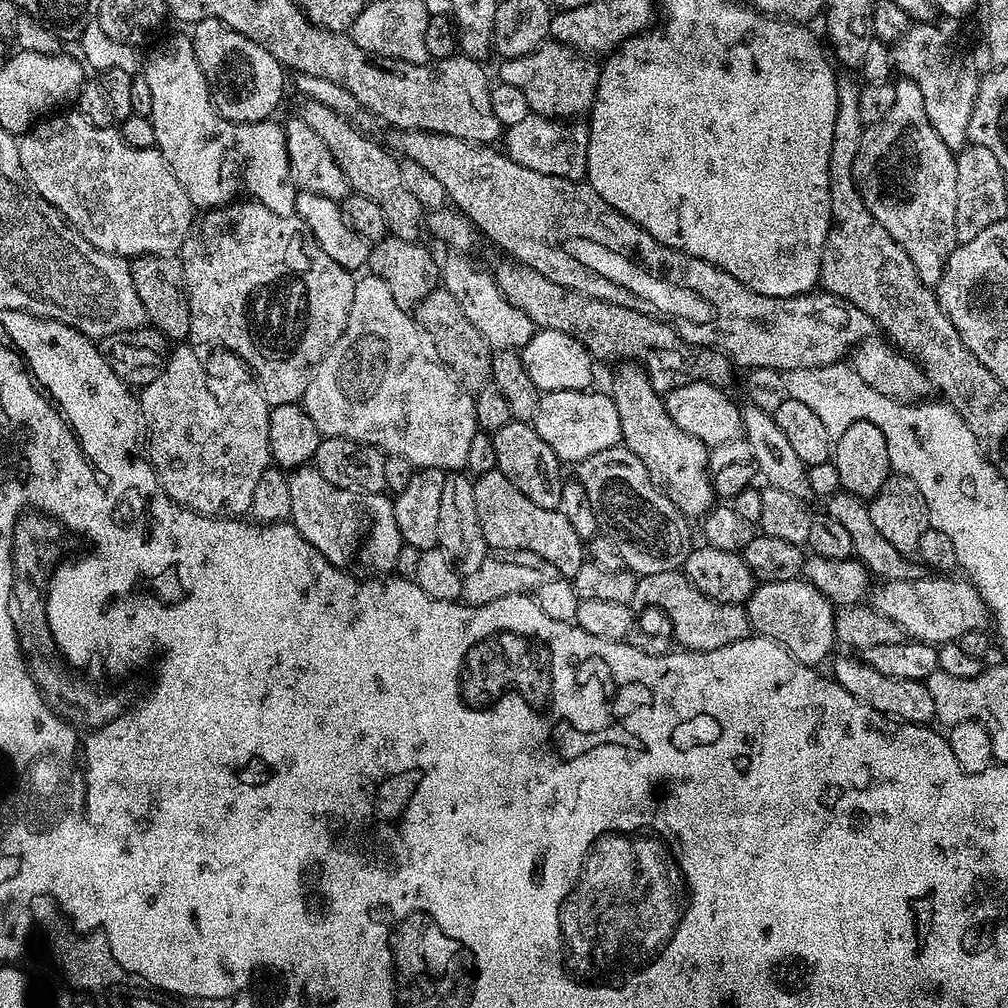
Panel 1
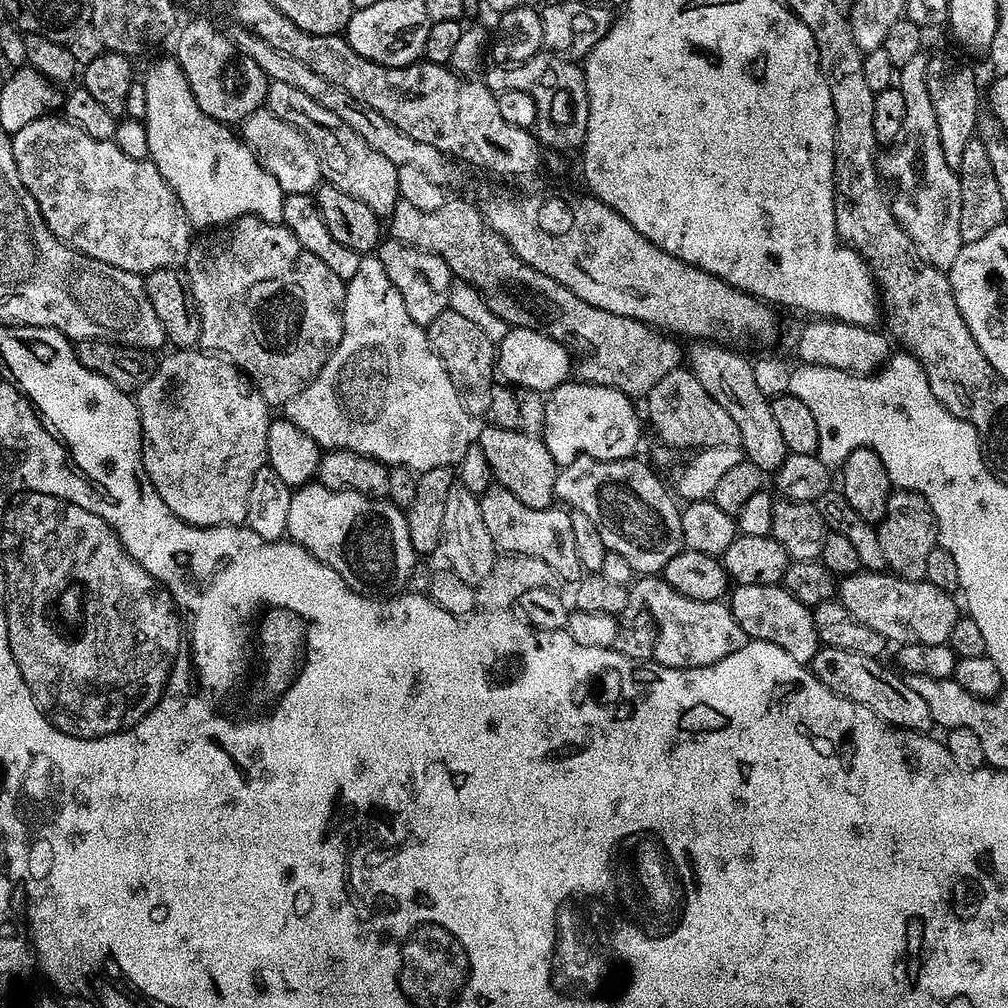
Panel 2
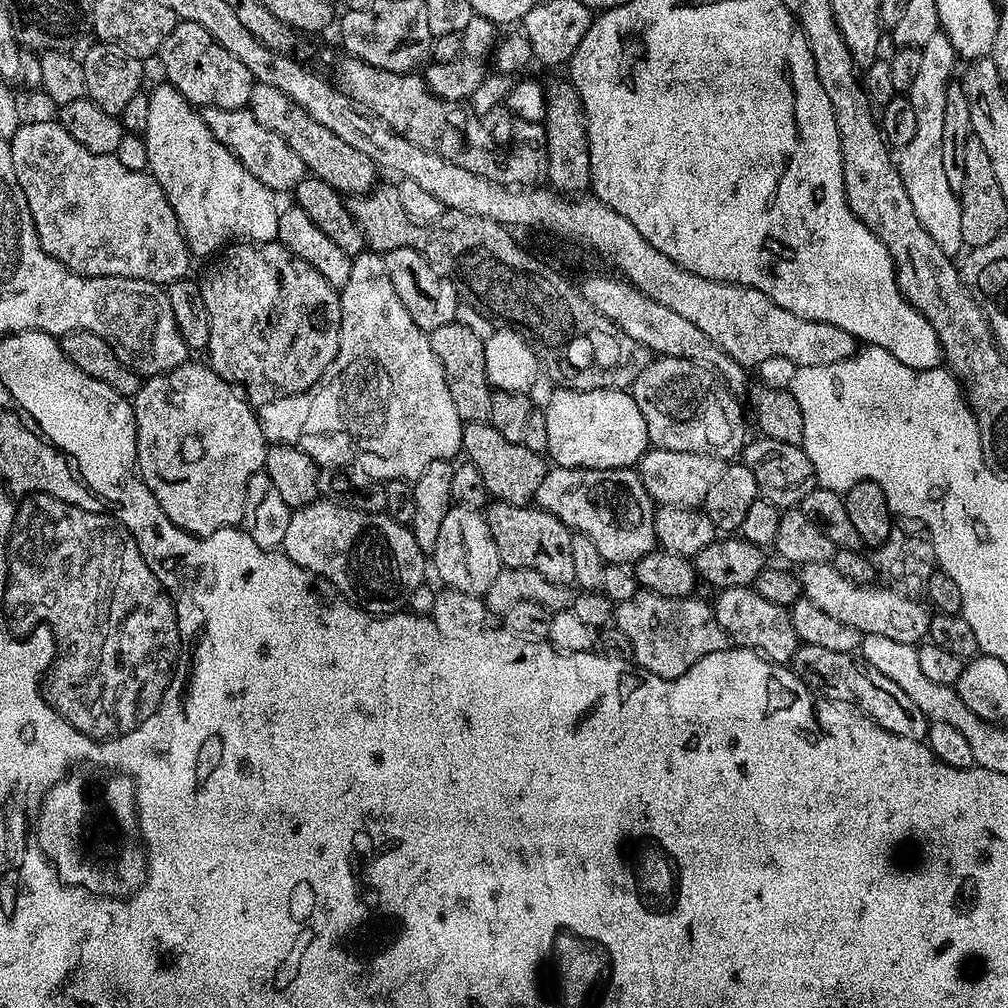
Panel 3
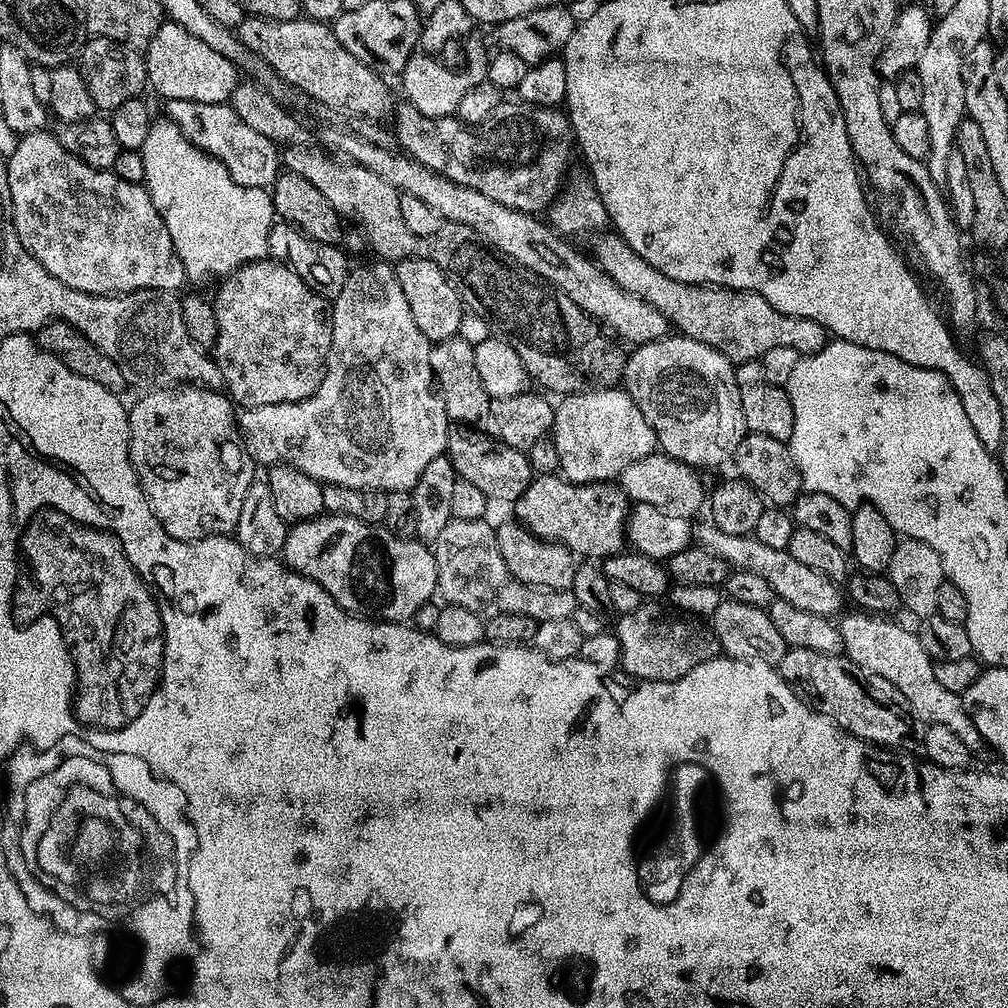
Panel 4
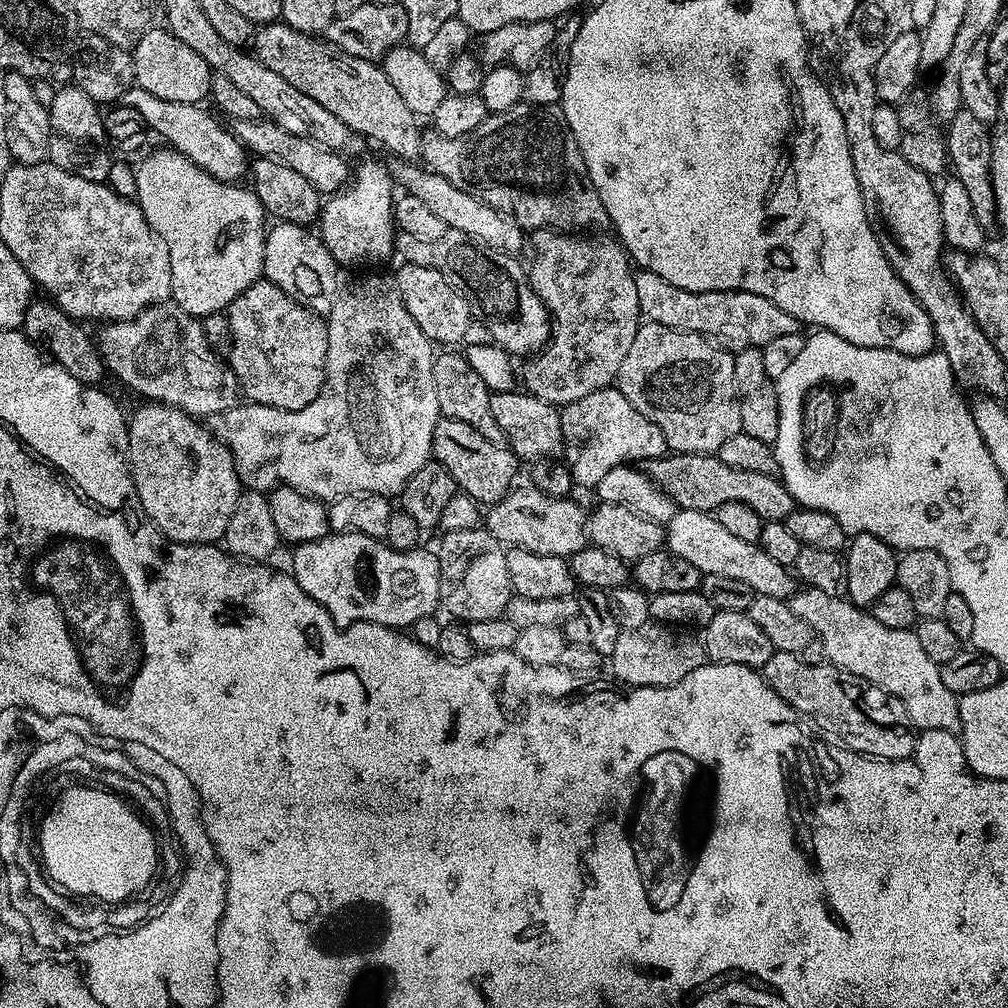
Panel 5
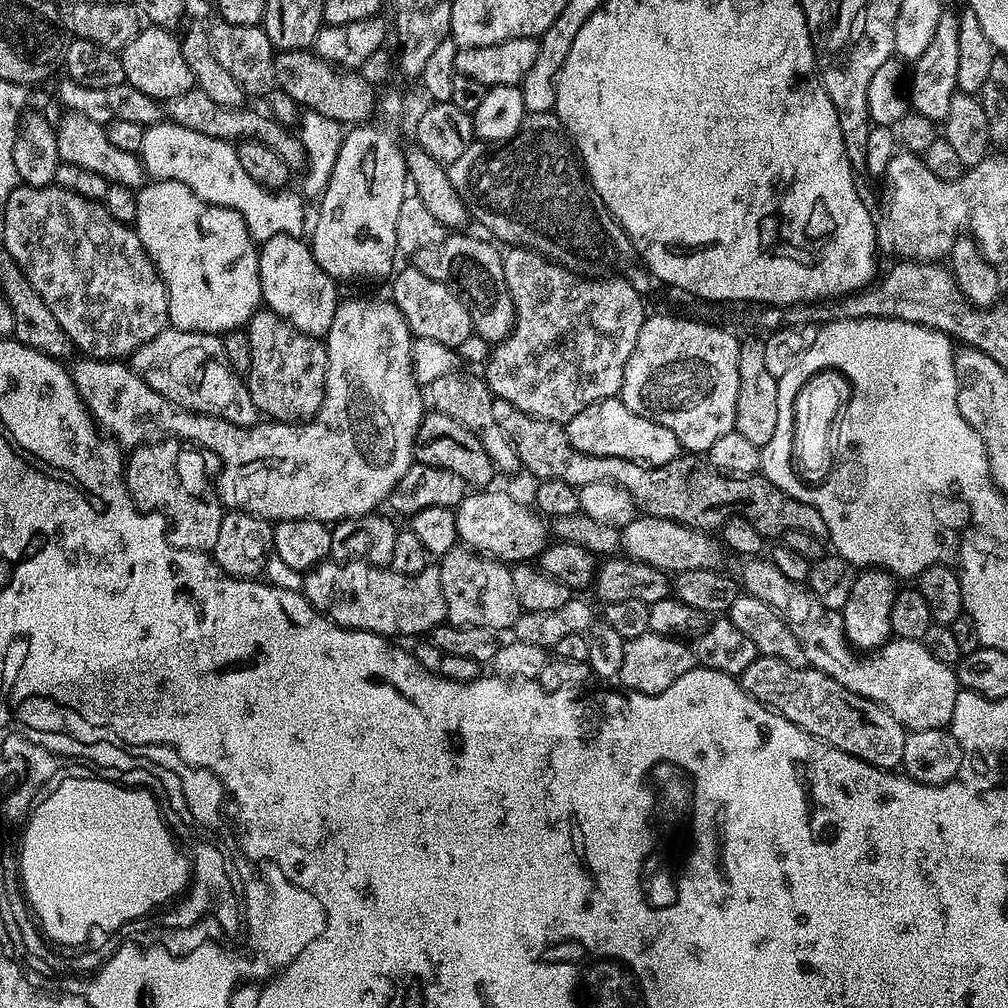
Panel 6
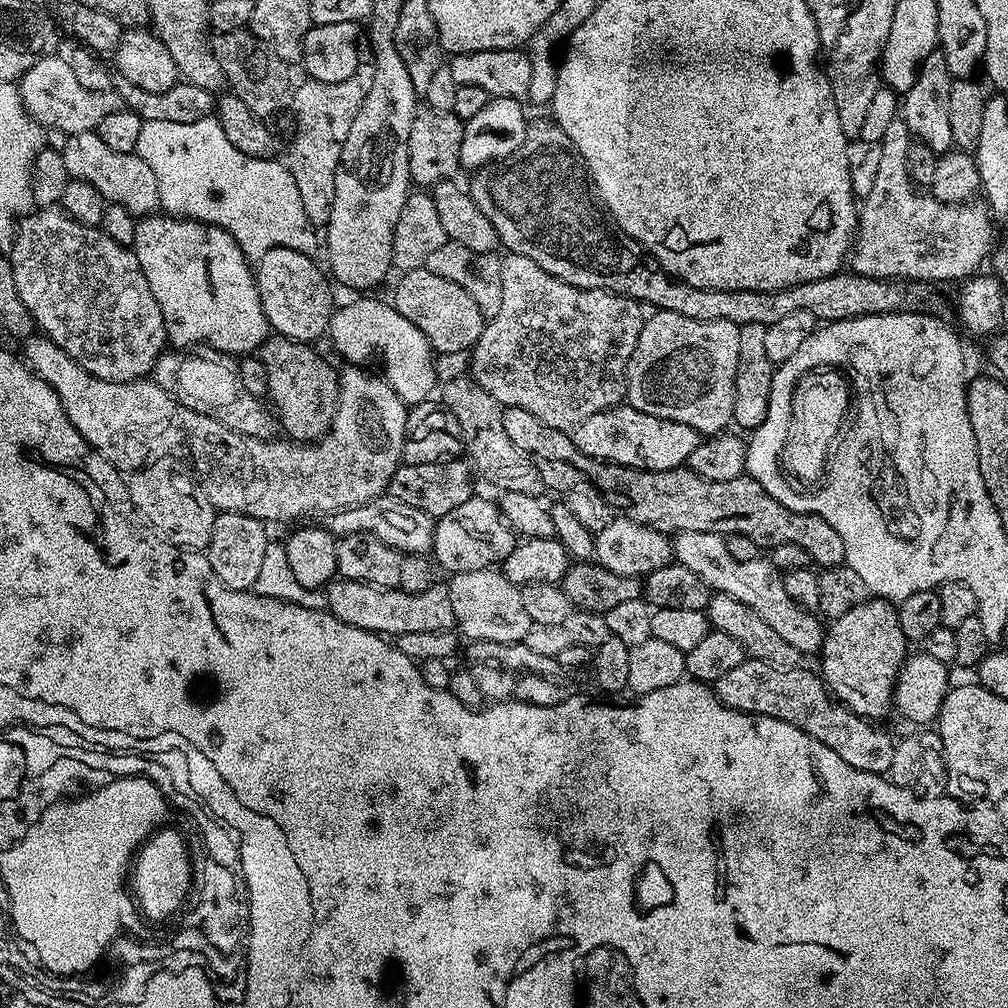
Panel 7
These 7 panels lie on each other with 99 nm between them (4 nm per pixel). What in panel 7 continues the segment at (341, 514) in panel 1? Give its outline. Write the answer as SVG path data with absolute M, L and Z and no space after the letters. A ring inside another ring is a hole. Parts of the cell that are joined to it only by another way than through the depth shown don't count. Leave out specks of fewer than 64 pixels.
M343 578L333 579L327 585L327 611L337 616L342 622L353 624L355 628L364 628L367 632L383 634L388 638L395 638L406 634L419 632L447 632L455 625L454 610L450 610L450 594L443 583L434 582L421 592L402 592L399 588L375 588L373 584L363 584L357 580Z

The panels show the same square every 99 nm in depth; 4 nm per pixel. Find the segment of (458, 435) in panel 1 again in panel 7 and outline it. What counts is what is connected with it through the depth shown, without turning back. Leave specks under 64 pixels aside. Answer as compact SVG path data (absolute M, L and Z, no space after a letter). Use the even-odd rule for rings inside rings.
M33 334L23 344L24 363L55 390L74 430L78 430L78 434L82 434L82 438L86 438L89 446L102 454L102 458L109 460L120 473L131 474L145 467L144 452L149 452L152 458L168 458L164 456L185 448L190 455L200 459L199 487L212 507L220 512L237 512L265 522L296 520L311 512L341 512L385 495L390 478L402 463L409 409L387 380L363 372L365 369L360 366L348 366L345 372L339 373L340 404L326 435L315 442L293 442L287 438L259 440L238 434L222 422L176 403L173 396L166 394L166 390L151 378L126 382L98 378L78 366L78 362L74 362L74 358L70 358L70 354L66 354L66 350L58 347L49 336Z

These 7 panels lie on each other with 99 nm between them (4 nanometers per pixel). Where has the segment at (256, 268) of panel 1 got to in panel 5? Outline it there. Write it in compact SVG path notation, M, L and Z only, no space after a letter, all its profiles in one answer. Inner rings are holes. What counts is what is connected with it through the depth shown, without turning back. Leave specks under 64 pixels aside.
M261 279L227 311L232 328L230 367L241 393L253 404L286 412L310 406L328 378L328 325L291 300L278 286Z

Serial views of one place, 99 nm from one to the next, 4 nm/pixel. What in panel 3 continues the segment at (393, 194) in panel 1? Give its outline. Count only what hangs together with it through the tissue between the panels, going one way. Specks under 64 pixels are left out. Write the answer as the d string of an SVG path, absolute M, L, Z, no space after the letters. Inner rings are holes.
M253 83L247 108L254 114L254 118L258 118L258 122L262 122L262 126L266 126L266 130L274 130L274 134L290 142L291 148L296 151L298 158L302 158L305 169L311 175L317 176L319 180L325 180L327 184L334 186L337 192L363 194L377 183L376 163L366 158L362 150L354 150L354 146L342 142L338 134L326 130L322 122L314 122L308 111L299 108L293 100L288 99L276 88Z

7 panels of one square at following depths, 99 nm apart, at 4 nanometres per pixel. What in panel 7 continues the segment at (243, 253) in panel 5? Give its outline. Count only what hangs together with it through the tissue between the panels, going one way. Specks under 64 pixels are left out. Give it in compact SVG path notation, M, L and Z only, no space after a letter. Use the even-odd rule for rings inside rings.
M149 214L137 223L134 238L136 241L131 249L138 258L138 266L142 266L142 274L146 274L146 282L150 282L154 298L158 298L158 310L162 310L169 345L176 348L207 346L239 358L255 353L268 339L268 319L262 310L253 269L229 232L213 224L203 224L201 220Z

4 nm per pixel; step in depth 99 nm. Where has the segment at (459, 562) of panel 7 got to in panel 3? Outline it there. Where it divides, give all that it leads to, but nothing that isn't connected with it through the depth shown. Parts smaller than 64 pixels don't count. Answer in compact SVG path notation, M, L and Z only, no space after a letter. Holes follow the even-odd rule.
M549 467L538 487L535 507L554 514L567 528L580 532L597 544L608 564L635 565L646 554L657 551L656 509L635 467L558 468Z

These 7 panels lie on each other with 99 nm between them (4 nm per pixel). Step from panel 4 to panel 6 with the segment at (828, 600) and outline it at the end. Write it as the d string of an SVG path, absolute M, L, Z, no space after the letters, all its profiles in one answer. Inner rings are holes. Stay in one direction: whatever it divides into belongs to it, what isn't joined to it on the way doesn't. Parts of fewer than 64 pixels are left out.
M651 514L637 515L635 520L623 525L620 532L620 548L629 560L650 564L655 568L679 574L692 568L711 568L717 562L716 544L707 531L680 524L676 520L666 520Z

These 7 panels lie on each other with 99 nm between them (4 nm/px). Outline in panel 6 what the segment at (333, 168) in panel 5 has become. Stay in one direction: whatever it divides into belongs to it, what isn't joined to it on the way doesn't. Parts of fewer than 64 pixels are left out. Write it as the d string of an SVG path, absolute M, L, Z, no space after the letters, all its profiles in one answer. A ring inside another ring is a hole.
M193 90L186 94L178 94L178 98L167 101L166 116L171 123L186 126L186 130L198 130L210 138L218 138L229 142L257 140L266 146L270 146L270 150L274 150L274 154L278 154L278 158L282 158L282 162L286 162L289 169L296 170L296 168L299 168L300 170L305 167L306 157L303 142L299 135L292 133L291 136L288 133L289 129L281 124L279 120L268 114L263 116L260 112L251 112L248 106L238 108L218 106L218 102L213 102L208 95Z

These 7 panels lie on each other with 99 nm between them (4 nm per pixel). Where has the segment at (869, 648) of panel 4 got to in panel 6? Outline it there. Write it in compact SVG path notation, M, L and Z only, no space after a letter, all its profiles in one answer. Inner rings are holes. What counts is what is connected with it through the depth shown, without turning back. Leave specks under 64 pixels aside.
M752 558L745 564L748 565L741 570L740 576L738 575L743 591L754 598L762 598L782 617L783 623L787 627L788 624L792 627L793 634L804 643L804 656L808 659L805 661L811 667L822 670L827 676L838 677L840 683L845 684L851 692L858 692L861 696L866 696L869 700L884 705L888 709L888 713L899 724L903 724L905 729L912 732L921 732L931 728L947 729L951 725L958 691L956 674L953 665L938 662L938 658L934 658L934 654L930 654L930 650L924 645L923 640L911 640L902 636L889 638L869 655L872 656L869 660L860 660L855 664L851 656L853 653L846 643L844 617L839 611L826 607L811 588L803 583L787 580L778 570L778 566L774 566L767 559Z

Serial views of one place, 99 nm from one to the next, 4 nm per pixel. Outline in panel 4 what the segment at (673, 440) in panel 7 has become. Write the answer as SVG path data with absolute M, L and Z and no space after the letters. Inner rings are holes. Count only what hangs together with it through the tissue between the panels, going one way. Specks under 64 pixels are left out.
M600 386L595 390L565 395L561 400L564 401L557 403L554 408L550 438L554 446L558 446L560 472L565 480L575 484L593 484L599 480L612 482L621 476L630 462L638 462L638 458L646 458L657 451L656 435L650 422L646 422L642 410L638 410L623 387Z

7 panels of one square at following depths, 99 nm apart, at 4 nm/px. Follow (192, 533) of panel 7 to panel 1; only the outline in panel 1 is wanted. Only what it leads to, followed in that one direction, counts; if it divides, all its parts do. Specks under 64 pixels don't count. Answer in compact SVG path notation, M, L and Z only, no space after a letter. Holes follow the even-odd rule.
M176 346L171 349L168 362L158 378L143 385L141 392L144 393L139 393L138 403L142 428L146 433L146 459L156 471L164 493L174 503L203 516L243 517L251 509L254 485L258 483L258 478L262 478L262 470L270 467L272 455L268 437L270 409L251 368L227 350Z

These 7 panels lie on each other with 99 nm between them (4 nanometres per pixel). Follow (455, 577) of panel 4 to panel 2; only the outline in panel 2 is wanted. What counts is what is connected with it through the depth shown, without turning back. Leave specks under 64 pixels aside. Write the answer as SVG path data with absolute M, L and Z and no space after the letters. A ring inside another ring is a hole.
M453 483L450 494L446 497L446 514L442 518L442 538L438 557L447 571L458 574L462 582L473 586L480 584L498 559L498 549L486 531L486 522L482 522L482 506L479 496L470 494L466 486Z

